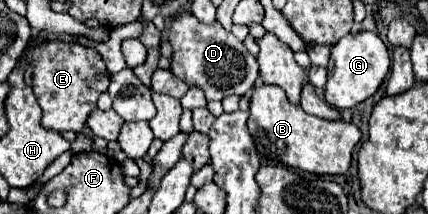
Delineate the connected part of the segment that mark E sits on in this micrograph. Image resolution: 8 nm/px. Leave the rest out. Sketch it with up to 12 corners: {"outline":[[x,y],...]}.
{"outline":[[35,46],[43,128],[81,132],[109,88],[95,48]]}

